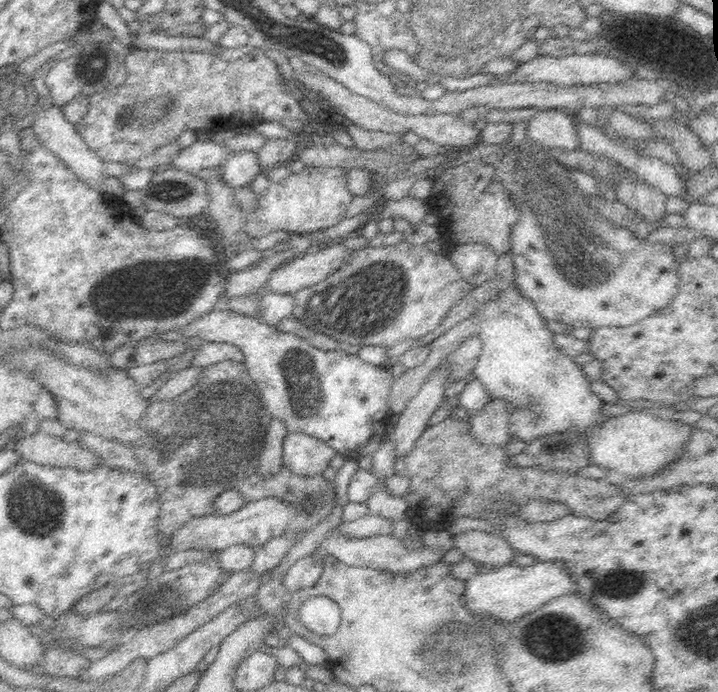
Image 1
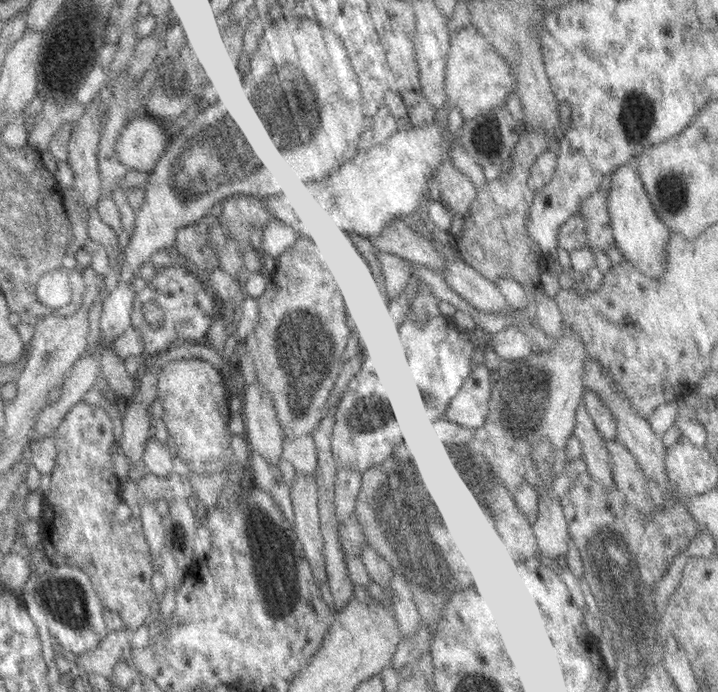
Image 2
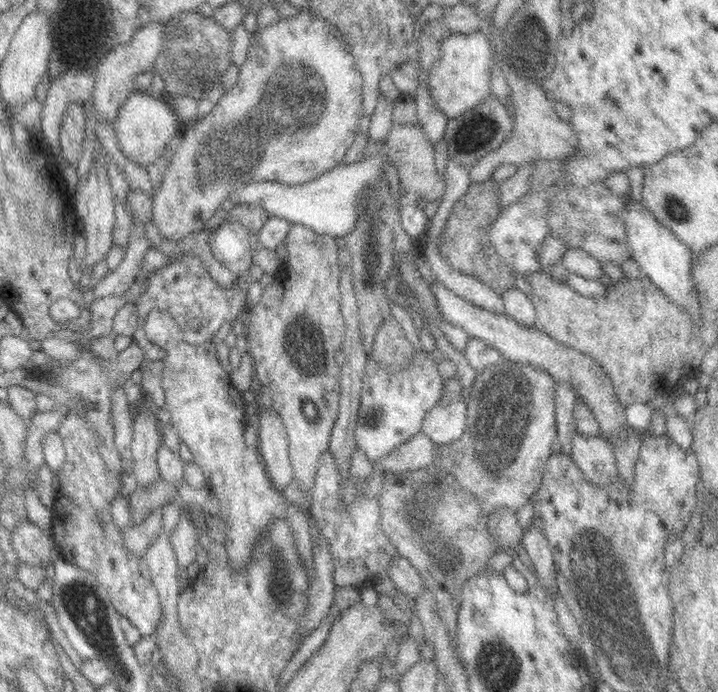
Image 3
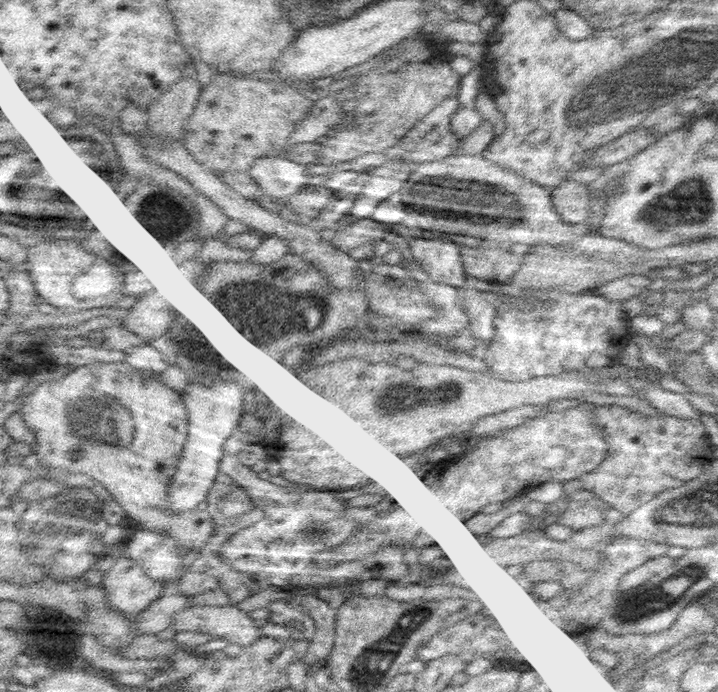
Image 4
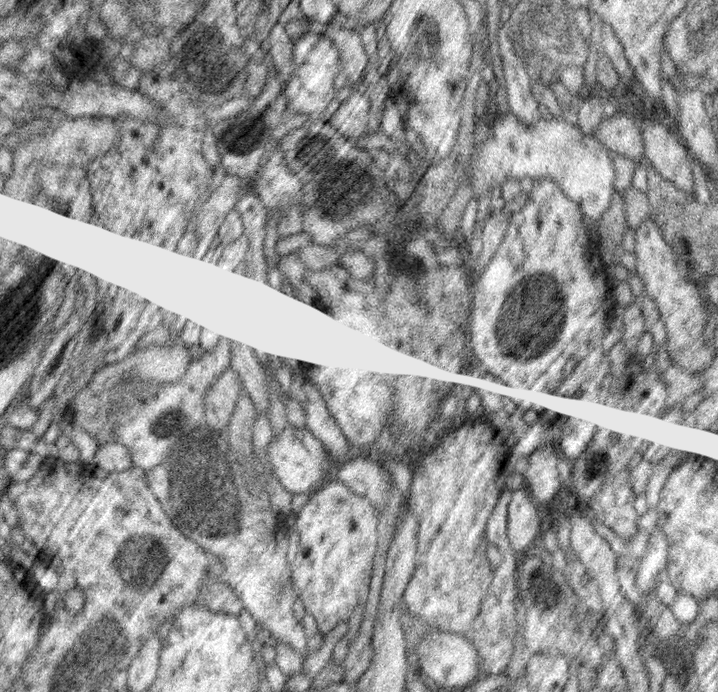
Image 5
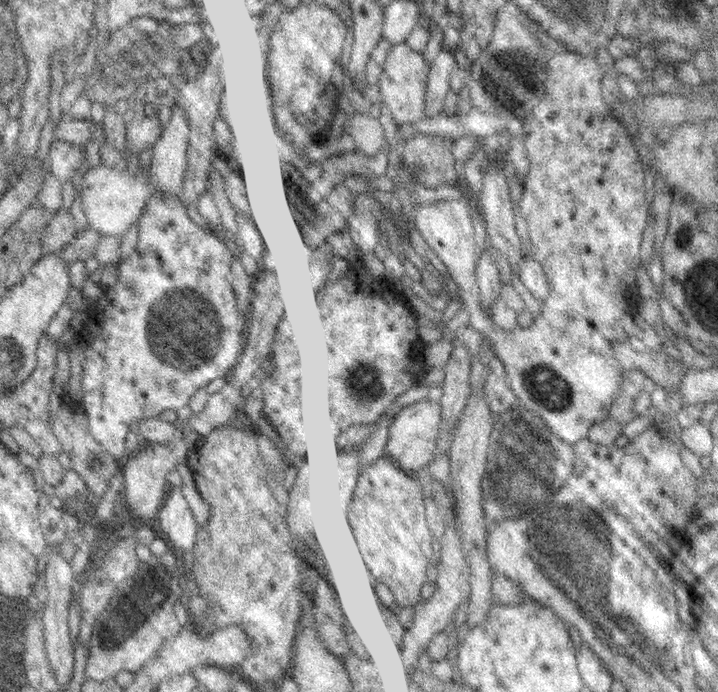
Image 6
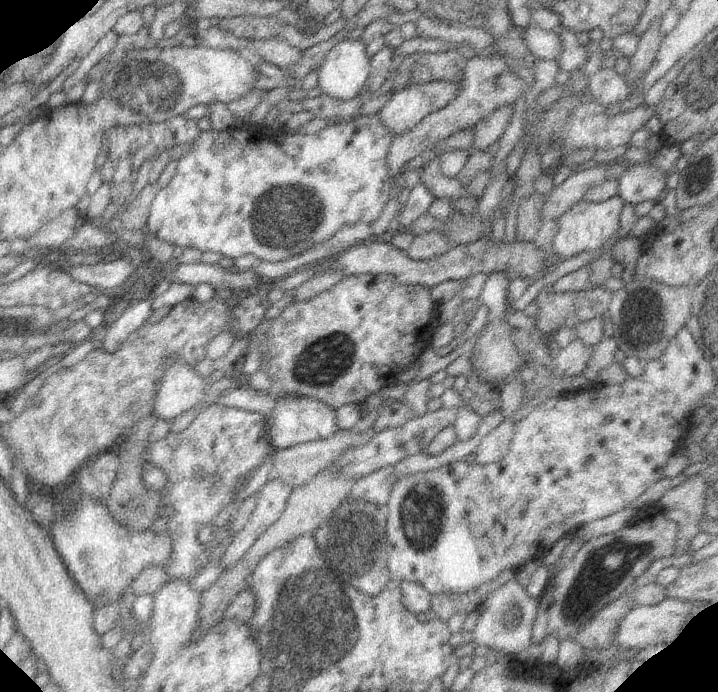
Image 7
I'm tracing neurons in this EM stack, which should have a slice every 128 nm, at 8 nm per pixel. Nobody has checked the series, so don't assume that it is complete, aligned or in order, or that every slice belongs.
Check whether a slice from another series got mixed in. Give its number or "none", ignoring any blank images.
none

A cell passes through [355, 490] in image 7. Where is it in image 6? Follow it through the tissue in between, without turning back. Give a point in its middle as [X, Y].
[499, 398]

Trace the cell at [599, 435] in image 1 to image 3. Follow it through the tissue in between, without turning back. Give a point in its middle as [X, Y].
[460, 79]

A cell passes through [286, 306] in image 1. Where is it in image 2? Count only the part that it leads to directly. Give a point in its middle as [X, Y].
[301, 453]

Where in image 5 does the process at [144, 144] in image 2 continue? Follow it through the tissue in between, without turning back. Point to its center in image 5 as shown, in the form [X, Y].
[624, 137]

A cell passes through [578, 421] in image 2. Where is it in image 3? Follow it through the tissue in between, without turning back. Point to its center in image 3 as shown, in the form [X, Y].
[565, 401]

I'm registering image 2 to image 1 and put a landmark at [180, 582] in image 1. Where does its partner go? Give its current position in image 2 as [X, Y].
[597, 545]

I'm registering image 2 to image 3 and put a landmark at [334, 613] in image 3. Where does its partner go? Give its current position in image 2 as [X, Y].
[330, 619]

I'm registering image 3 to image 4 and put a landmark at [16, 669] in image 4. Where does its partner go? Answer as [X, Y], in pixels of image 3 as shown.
[43, 8]

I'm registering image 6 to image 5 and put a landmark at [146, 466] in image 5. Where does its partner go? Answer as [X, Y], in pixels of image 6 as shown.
[572, 432]

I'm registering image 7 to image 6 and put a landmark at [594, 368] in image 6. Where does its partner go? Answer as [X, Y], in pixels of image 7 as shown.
[463, 548]

